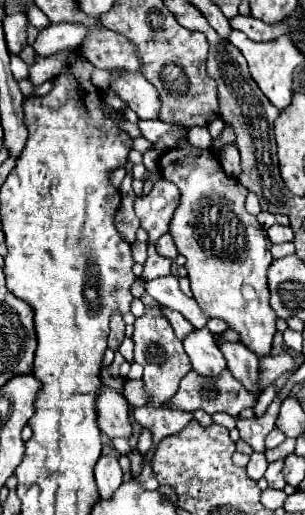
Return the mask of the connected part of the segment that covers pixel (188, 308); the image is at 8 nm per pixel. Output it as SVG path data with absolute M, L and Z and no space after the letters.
M173 275L167 277L157 277L153 281L147 281L145 291L163 307L175 309L179 311L195 329L205 327L207 317L205 313L199 309L199 305L195 303L195 299L183 295L183 291L179 289L179 279Z

